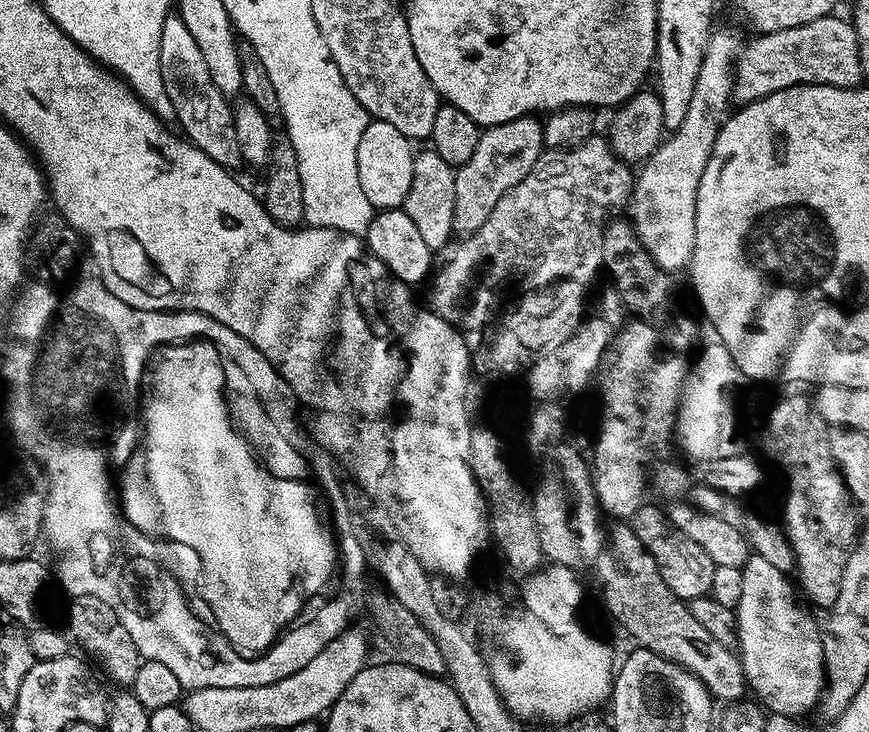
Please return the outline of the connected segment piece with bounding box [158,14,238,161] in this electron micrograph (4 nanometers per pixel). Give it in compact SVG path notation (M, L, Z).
M170 14L164 20L162 46L158 46L158 54L160 55L160 81L166 90L168 108L176 115L177 122L184 127L183 135L193 146L201 148L212 160L223 161L224 152L235 153L238 129L236 129L236 120L232 117L232 108L228 105L231 104L229 97L214 87L214 78L206 66L206 58L202 50L198 50L198 42L194 42L190 30L186 30L186 22L182 22L179 15Z

